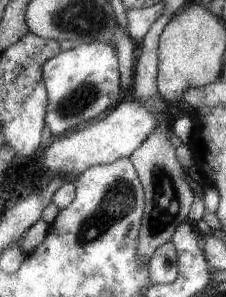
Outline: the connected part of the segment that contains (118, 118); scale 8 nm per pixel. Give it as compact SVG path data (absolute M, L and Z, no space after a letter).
M124 98L105 118L95 124L77 129L77 134L73 130L61 136L61 140L56 138L45 150L45 160L41 166L45 166L45 170L51 172L54 178L64 177L64 182L73 181L82 172L95 165L111 164L120 158L130 157L157 125L156 113L149 111L142 102Z

